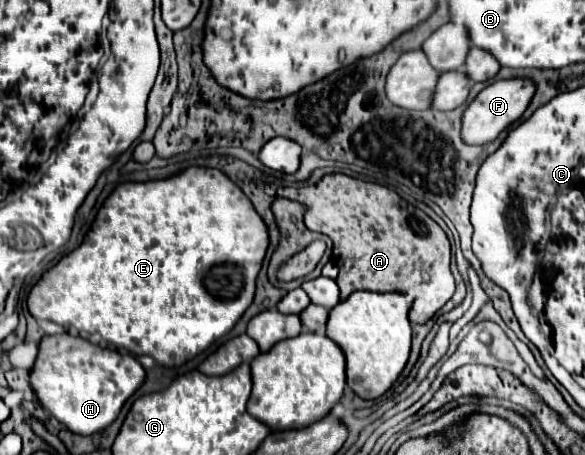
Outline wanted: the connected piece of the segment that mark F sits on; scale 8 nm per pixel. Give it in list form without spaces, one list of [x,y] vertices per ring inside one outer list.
[[[506,79],[506,81],[494,81],[486,89],[482,89],[476,99],[466,107],[462,117],[462,141],[466,145],[486,145],[494,141],[506,127],[510,127],[514,121],[522,117],[526,111],[530,97],[534,95],[534,83],[526,79]]]

